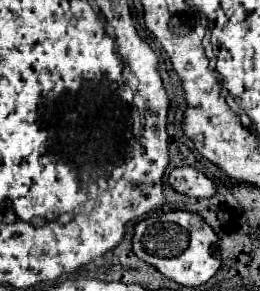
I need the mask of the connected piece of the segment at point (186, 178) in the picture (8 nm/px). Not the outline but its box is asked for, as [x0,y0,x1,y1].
[170,166,218,198]

